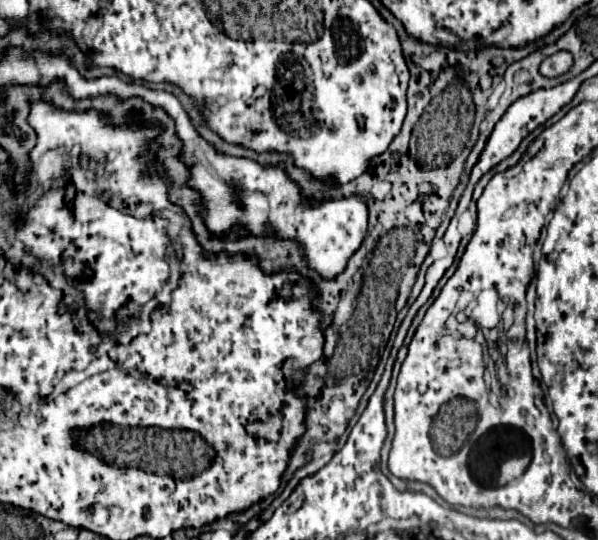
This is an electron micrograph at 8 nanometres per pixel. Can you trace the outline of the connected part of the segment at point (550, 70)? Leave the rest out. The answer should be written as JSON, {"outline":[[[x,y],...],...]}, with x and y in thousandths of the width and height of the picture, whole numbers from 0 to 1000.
{"outline":[[[933,94],[933,98],[926,98],[926,102],[920,102],[920,106],[913,106],[910,113],[906,113],[906,120],[903,120],[903,135],[910,139],[910,143],[936,143],[940,135],[946,135],[953,124],[957,124],[957,117],[960,117],[960,109],[957,109],[957,98],[950,98],[950,94]]]}

